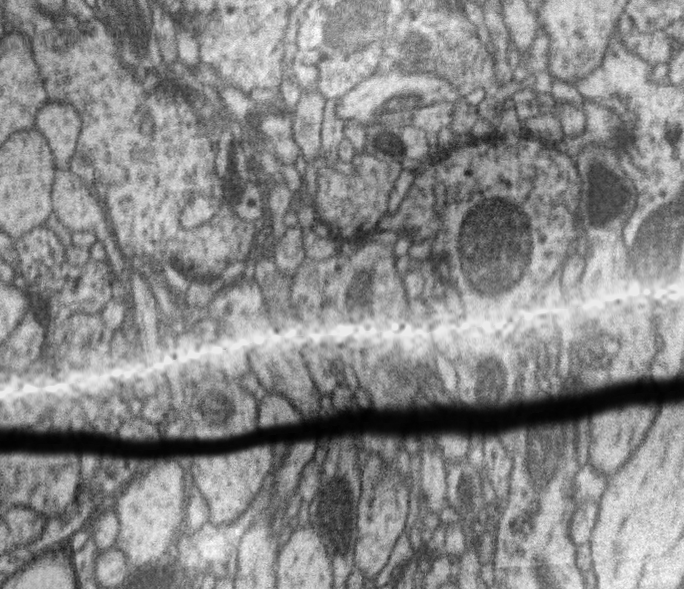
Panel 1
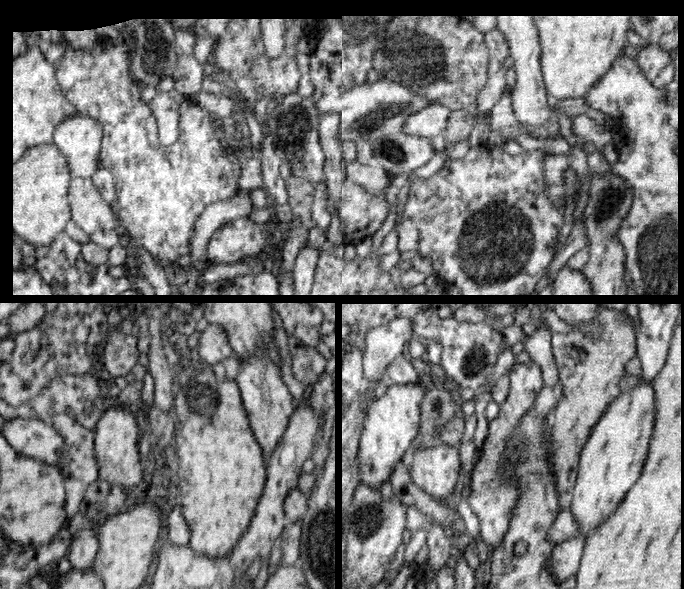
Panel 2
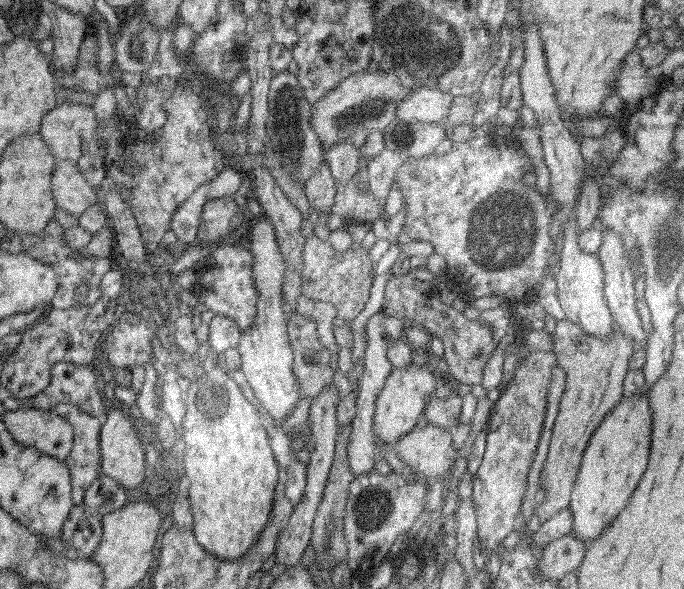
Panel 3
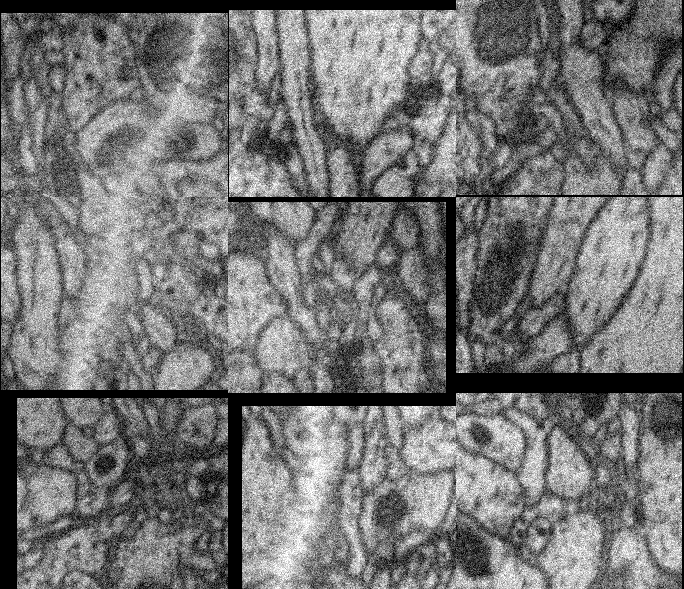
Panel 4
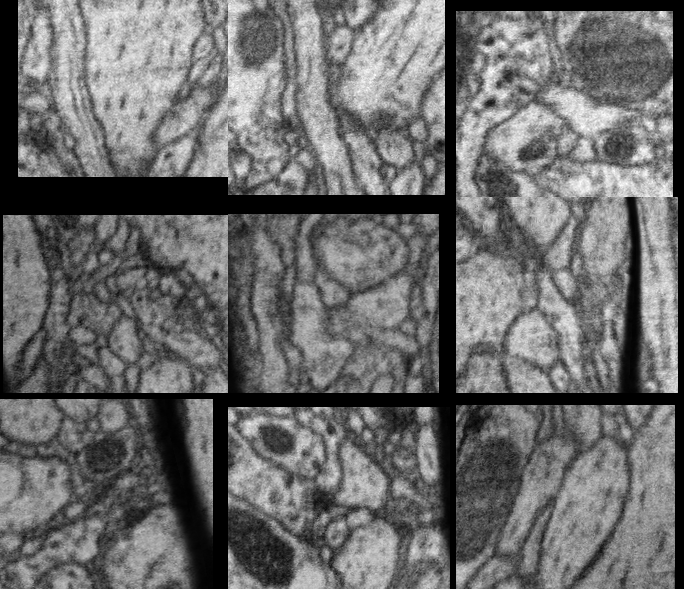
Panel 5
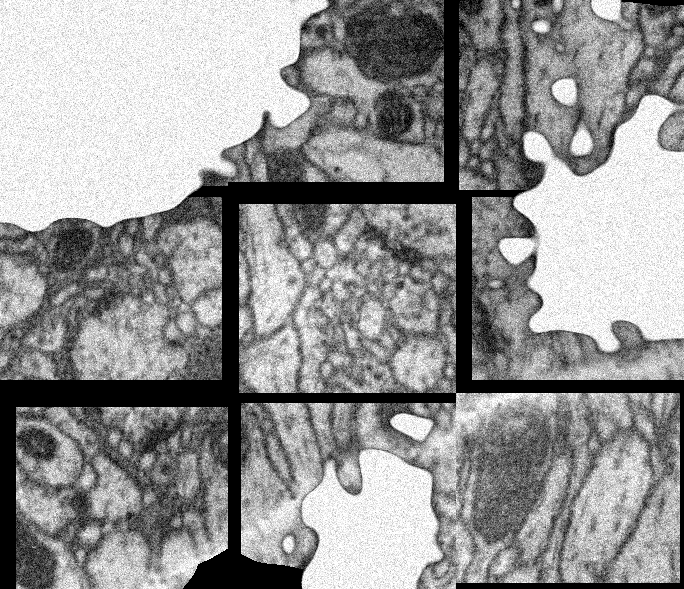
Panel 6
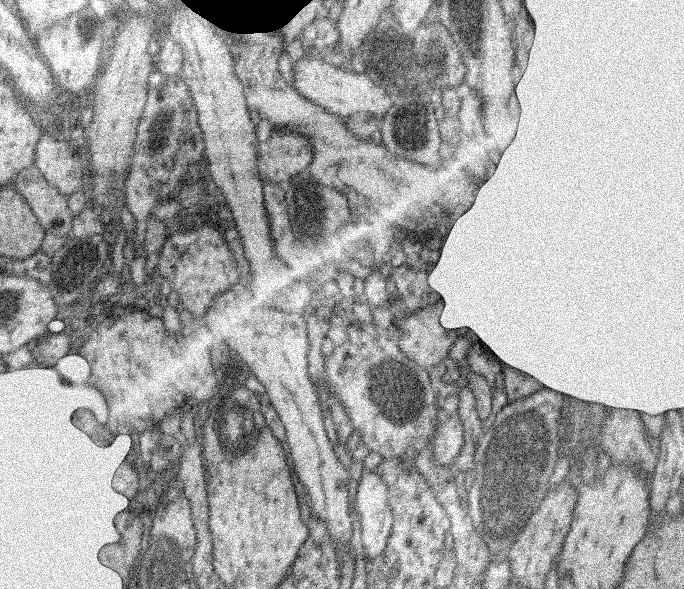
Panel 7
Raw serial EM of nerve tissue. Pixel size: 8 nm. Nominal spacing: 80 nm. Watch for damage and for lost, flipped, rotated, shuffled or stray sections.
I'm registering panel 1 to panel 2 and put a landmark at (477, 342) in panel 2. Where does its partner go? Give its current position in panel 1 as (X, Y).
(491, 368)

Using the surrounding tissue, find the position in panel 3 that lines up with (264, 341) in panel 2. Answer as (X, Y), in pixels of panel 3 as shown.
(271, 333)

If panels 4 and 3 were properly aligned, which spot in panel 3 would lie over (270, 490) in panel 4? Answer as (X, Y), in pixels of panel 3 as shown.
(258, 469)

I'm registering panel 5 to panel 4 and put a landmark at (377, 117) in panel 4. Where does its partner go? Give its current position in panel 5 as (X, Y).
(156, 96)

